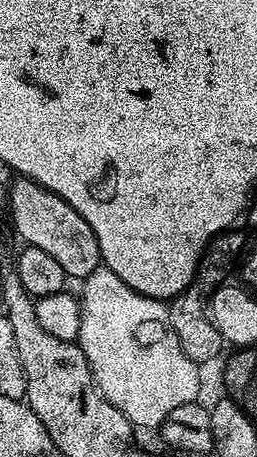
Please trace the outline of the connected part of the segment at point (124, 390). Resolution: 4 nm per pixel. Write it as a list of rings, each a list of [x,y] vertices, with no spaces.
[[[103,265],[97,267],[94,273],[90,273],[87,279],[83,280],[82,287],[84,292],[79,292],[80,300],[80,338],[78,345],[82,349],[82,353],[86,357],[86,361],[92,370],[92,376],[96,382],[96,388],[102,393],[102,397],[106,397],[106,401],[110,401],[110,405],[114,405],[114,409],[118,409],[123,415],[132,422],[133,428],[152,427],[159,428],[161,423],[166,421],[166,417],[174,409],[178,409],[178,405],[186,405],[187,403],[197,402],[200,396],[200,371],[201,368],[194,361],[190,361],[190,357],[186,357],[186,353],[182,353],[182,345],[178,345],[178,337],[174,334],[174,325],[170,325],[170,313],[168,312],[168,303],[159,299],[151,299],[142,293],[138,293],[134,289],[130,289],[130,285],[126,285],[126,281],[122,281],[122,277],[118,277],[118,273],[114,273],[108,267]]]

